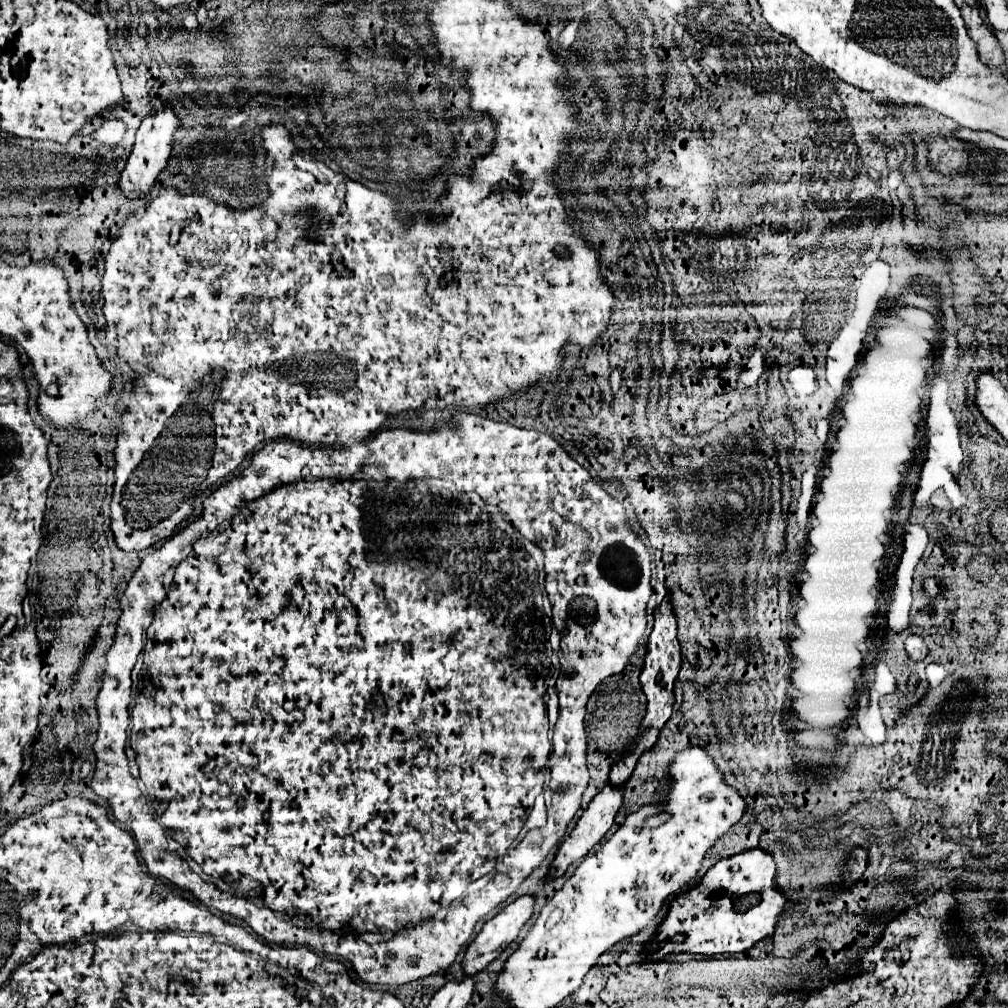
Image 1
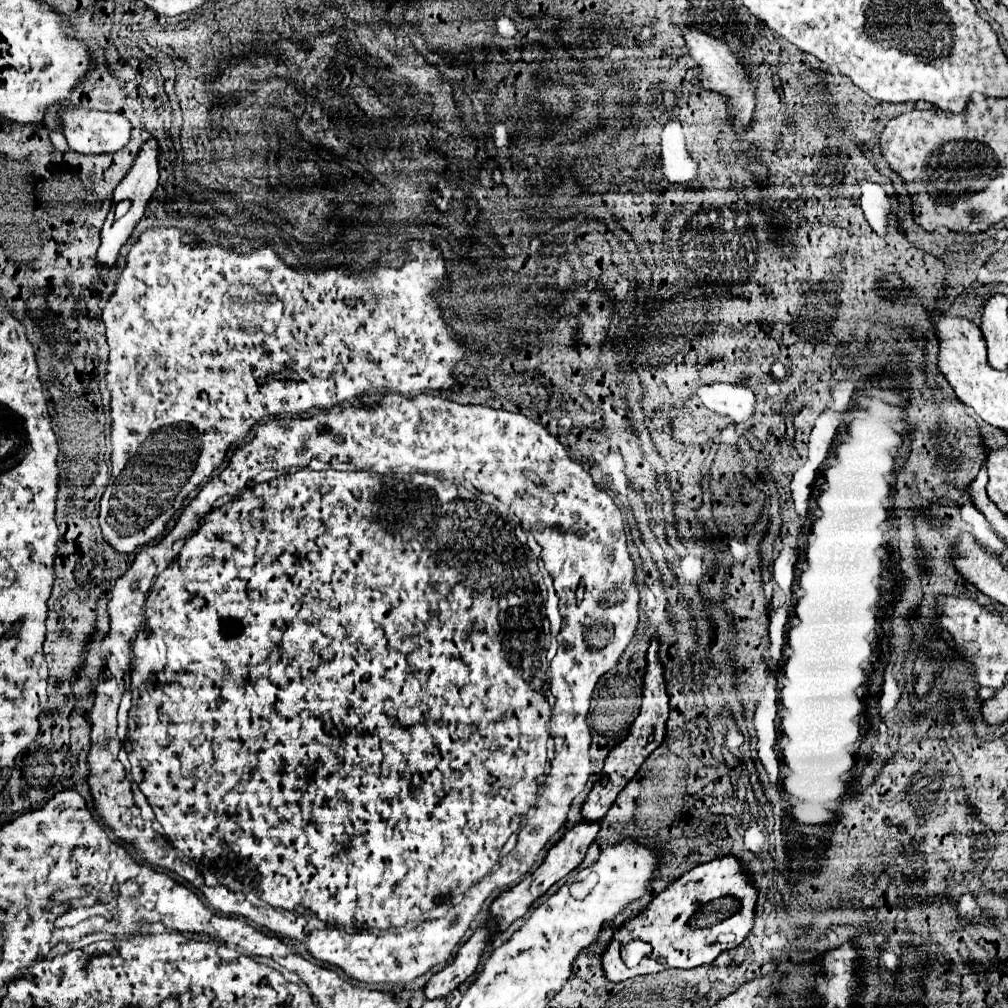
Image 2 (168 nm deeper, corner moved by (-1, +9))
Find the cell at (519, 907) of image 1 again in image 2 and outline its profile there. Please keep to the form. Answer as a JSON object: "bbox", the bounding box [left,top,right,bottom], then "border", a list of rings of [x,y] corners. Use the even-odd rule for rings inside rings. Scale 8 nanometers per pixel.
{"bbox":[424,924,488,1000],"border":[[[484,924],[474,932],[474,936],[458,950],[454,962],[440,972],[432,974],[428,982],[424,984],[424,994],[426,1000],[436,1000],[436,998],[448,998],[454,988],[458,988],[480,964],[482,948],[488,944],[488,928]]]}

